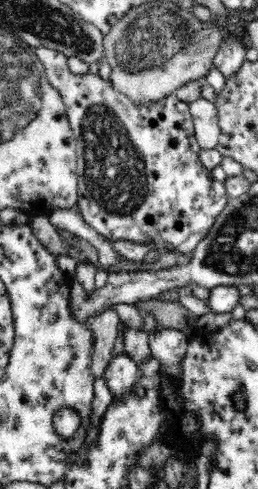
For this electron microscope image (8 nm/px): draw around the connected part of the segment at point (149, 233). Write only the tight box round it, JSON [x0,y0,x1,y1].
[36,47,230,256]

